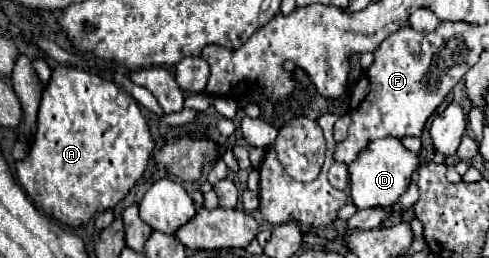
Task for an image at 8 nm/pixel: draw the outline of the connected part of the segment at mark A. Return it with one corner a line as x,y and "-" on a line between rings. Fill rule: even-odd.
61,65
43,89
37,133
27,159
17,161
17,179
45,215
81,227
129,193
143,175
151,151
149,127
131,95
97,73

